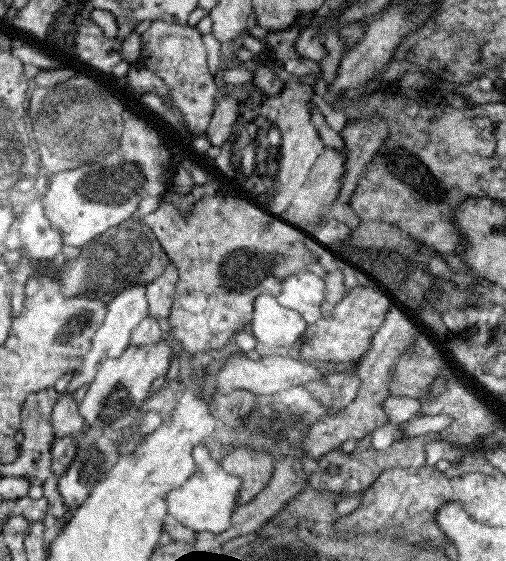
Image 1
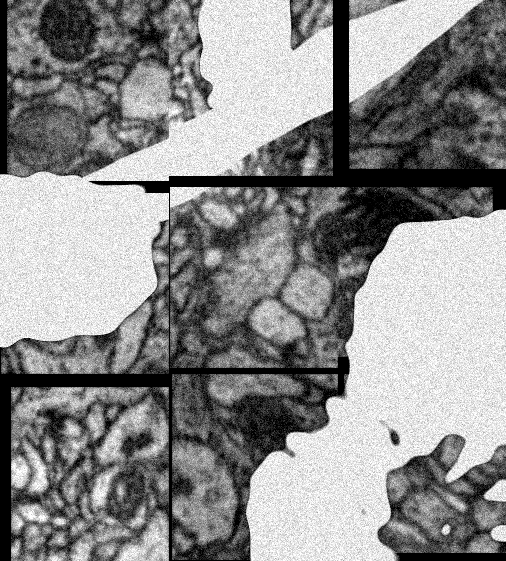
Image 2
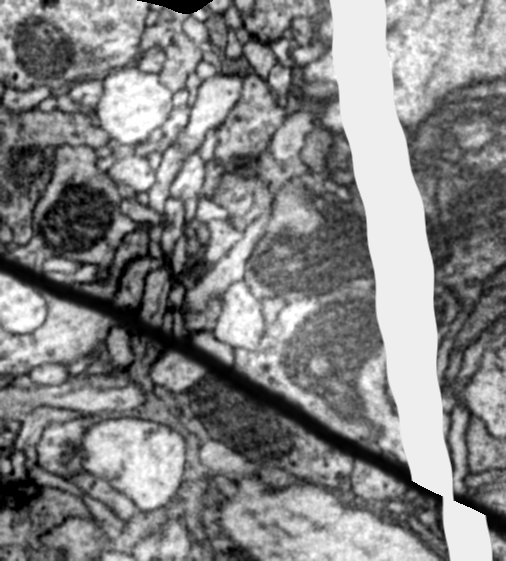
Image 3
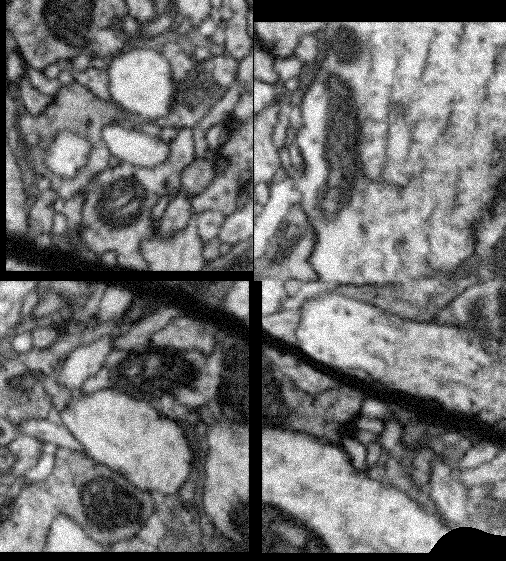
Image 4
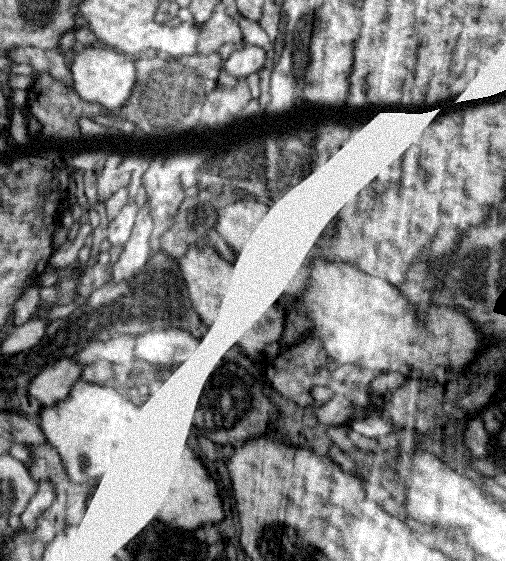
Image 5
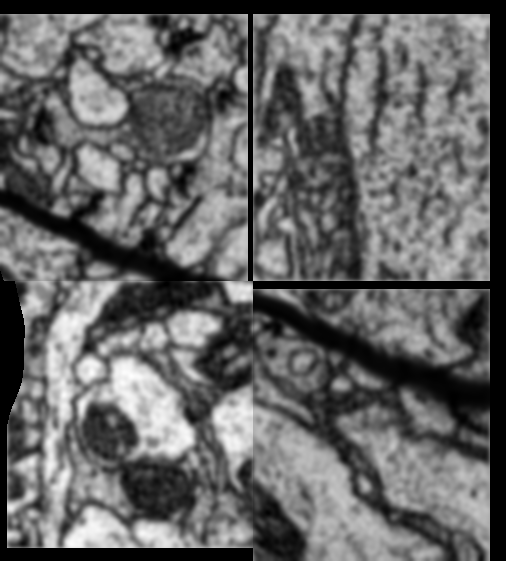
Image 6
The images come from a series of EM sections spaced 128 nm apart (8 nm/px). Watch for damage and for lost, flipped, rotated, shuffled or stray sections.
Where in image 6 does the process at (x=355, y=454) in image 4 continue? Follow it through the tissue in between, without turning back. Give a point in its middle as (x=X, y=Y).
(x=249, y=348)

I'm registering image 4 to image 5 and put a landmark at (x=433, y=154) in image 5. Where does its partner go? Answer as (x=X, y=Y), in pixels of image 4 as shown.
(x=428, y=221)

